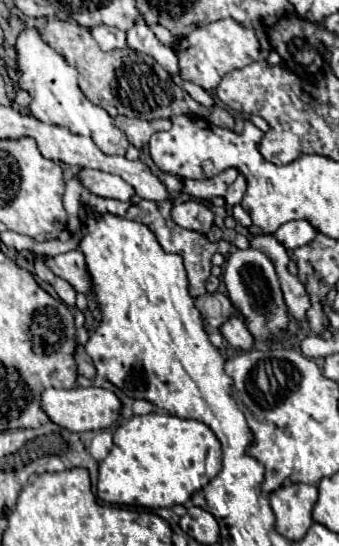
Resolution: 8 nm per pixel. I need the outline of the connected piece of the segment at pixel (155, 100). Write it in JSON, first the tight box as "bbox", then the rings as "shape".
{"bbox":[42,18,208,118],"shape":[[[50,18],[44,26],[42,38],[66,58],[70,66],[79,72],[78,84],[84,95],[93,103],[104,108],[111,117],[119,114],[128,118],[170,118],[176,114],[190,114],[190,116],[208,116],[208,110],[194,102],[186,92],[182,92],[170,78],[162,66],[146,56],[138,56],[136,50],[112,50],[102,52],[96,40],[92,38],[90,30],[76,24],[76,22],[62,22]]]}

